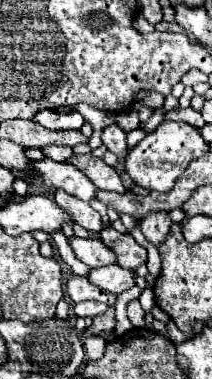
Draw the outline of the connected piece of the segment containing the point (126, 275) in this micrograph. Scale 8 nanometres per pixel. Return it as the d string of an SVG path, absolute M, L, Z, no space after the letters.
M112 264L112 266L104 266L104 268L96 268L88 274L88 280L106 290L106 292L112 292L112 294L120 294L132 286L136 286L136 280L134 280L134 270L128 270L128 268L122 268L120 264Z

